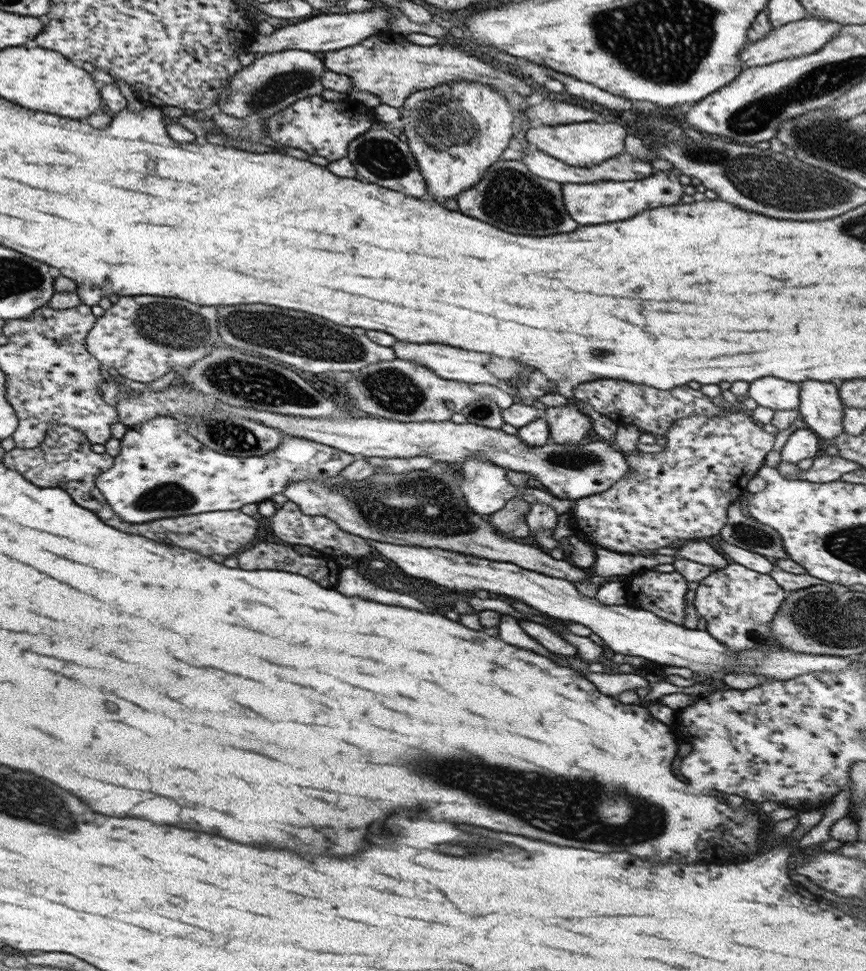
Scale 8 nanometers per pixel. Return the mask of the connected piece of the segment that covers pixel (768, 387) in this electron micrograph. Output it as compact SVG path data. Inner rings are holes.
M759 378L748 386L747 395L769 410L795 410L799 404L799 386L779 378Z

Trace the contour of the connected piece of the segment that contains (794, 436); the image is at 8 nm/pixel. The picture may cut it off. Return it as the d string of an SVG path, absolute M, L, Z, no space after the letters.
M807 428L795 429L787 438L779 451L781 463L797 464L805 458L812 458L820 455L822 446L821 440L815 432Z

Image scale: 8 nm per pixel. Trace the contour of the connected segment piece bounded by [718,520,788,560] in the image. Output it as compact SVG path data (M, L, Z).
M731 520L729 524L725 524L720 529L718 535L727 544L760 554L769 560L788 558L787 552L783 550L781 536L769 526L755 522L755 520L745 526L741 524L741 530L737 528L737 522Z

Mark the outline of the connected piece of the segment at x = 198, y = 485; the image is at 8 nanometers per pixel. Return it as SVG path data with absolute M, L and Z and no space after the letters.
M157 416L143 424L127 427L125 434L119 440L119 446L119 453L113 458L111 467L95 478L94 486L101 492L111 510L115 510L119 518L131 524L202 512L237 510L246 504L269 500L273 494L281 493L289 481L311 480L319 475L334 476L356 458L343 450L317 444L305 438L287 436L283 432L279 444L271 452L247 458L227 456L202 445L187 433L185 423L165 416Z

